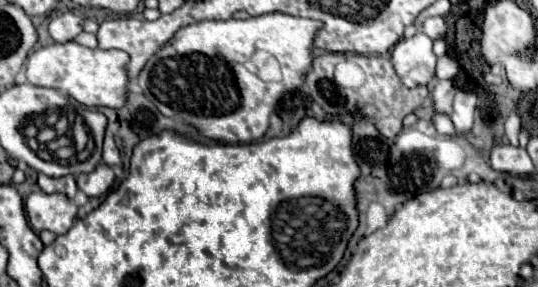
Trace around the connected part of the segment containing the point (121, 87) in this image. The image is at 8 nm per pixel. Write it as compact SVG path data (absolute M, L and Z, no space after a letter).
M77 42L49 44L29 54L27 58L27 82L45 88L57 88L73 96L83 106L107 106L121 108L125 104L127 74L125 64L129 56L121 50L91 50Z

